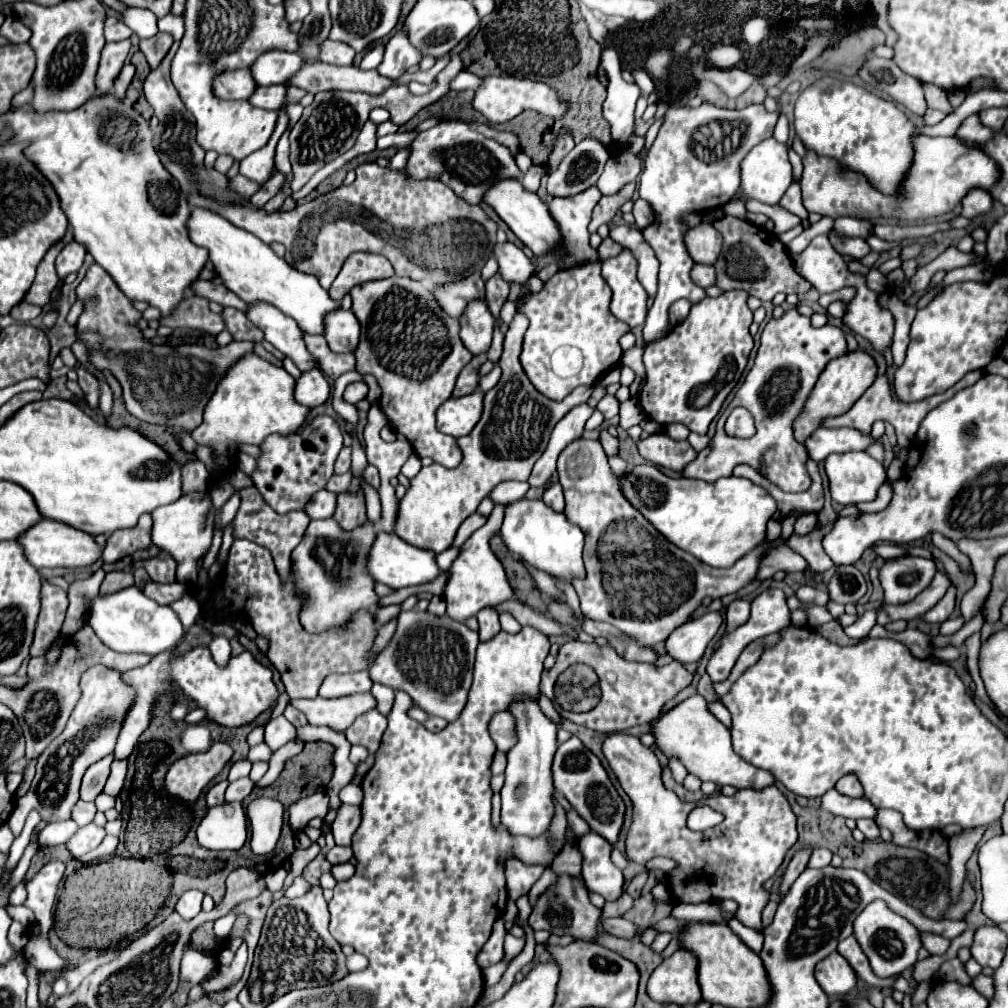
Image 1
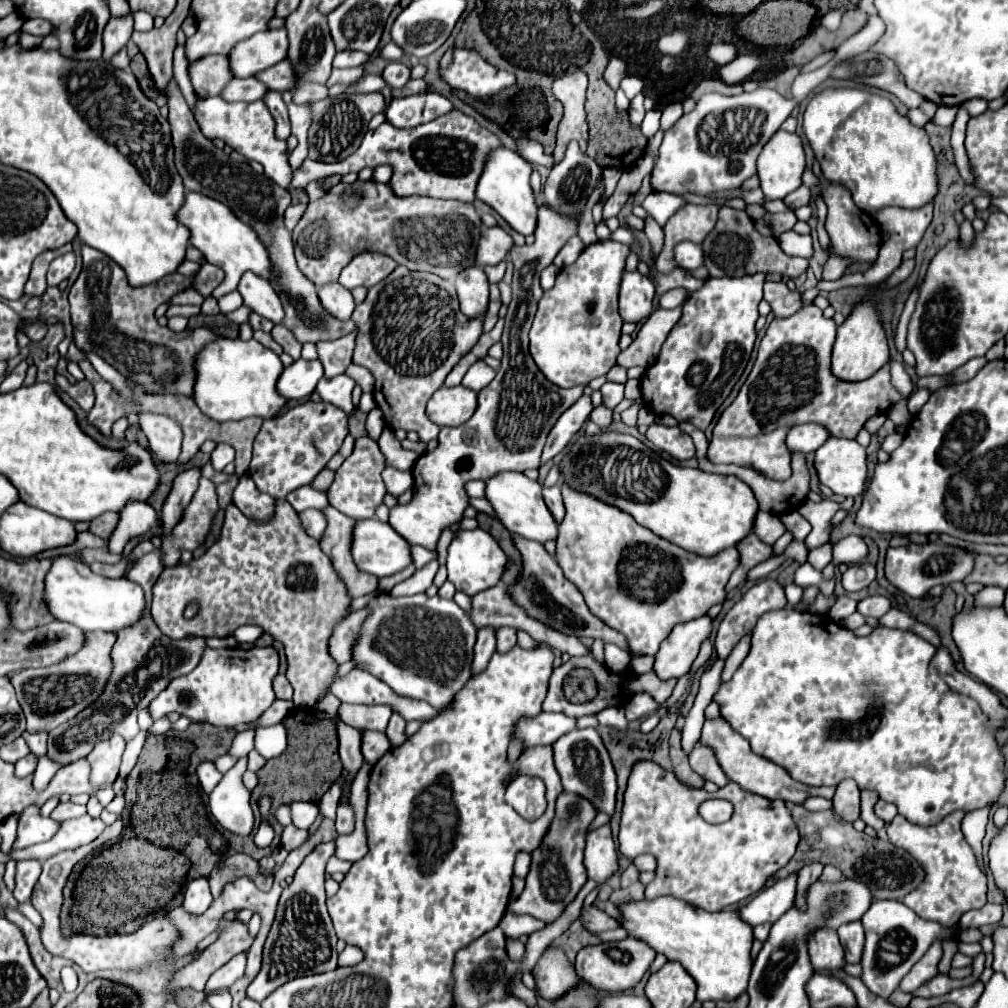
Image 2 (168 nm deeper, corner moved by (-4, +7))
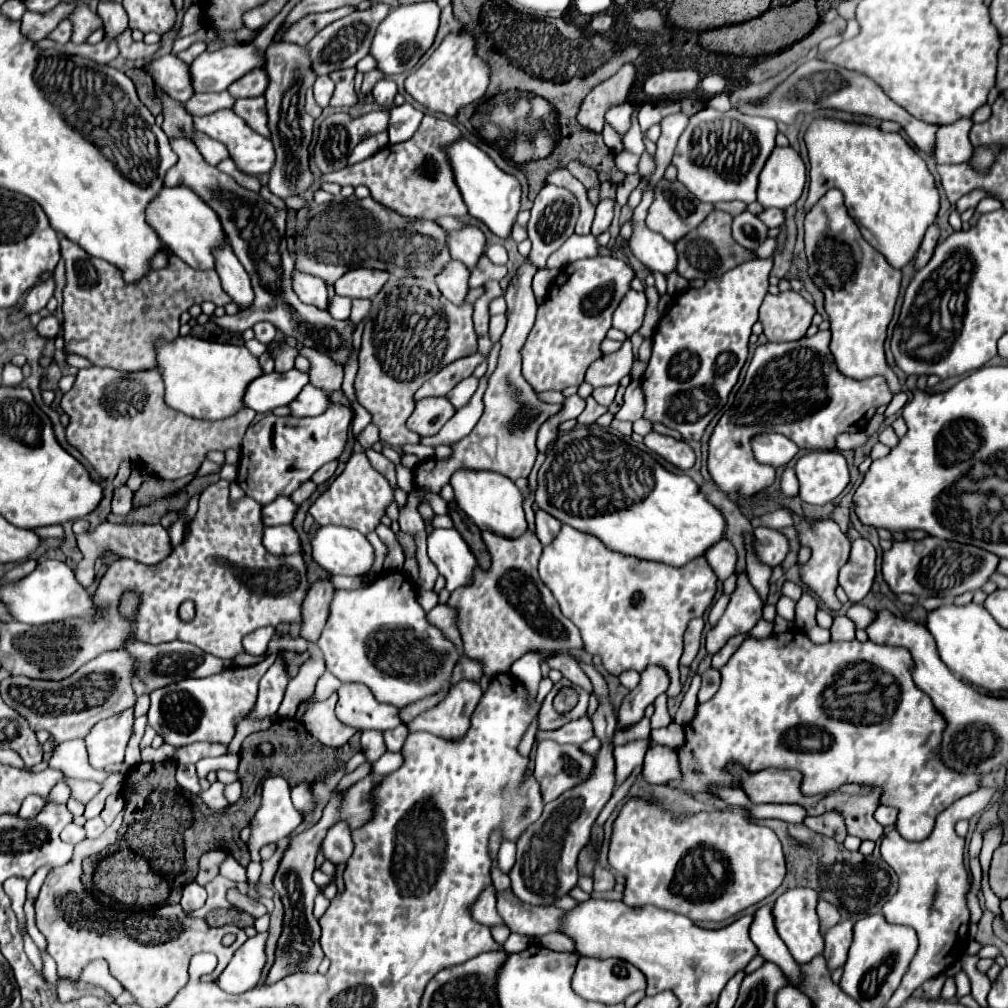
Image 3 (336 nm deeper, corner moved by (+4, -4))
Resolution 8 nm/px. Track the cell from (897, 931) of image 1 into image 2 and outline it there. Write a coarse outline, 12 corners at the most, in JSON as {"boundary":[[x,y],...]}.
{"boundary":[[900,901],[864,913],[862,981],[890,997],[934,939],[960,925],[926,921]]}

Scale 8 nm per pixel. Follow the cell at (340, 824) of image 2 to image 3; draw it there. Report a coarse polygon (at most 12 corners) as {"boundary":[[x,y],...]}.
{"boundary":[[334,822],[320,844],[332,864],[344,864],[354,848],[352,830]]}

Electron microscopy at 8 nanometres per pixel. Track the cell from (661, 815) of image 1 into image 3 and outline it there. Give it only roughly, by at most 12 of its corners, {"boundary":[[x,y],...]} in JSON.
{"boundary":[[628,800],[608,860],[628,906],[722,922],[786,876],[730,806]]}

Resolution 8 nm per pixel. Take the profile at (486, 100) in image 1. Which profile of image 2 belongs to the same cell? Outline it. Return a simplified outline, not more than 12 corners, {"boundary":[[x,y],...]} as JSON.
{"boundary":[[456,49],[440,73],[452,89],[488,97],[516,85],[476,51]]}

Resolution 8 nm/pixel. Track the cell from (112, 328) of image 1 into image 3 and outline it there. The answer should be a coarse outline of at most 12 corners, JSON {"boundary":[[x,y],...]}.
{"boundary":[[60,236],[64,350],[156,366],[180,314],[230,304],[216,270],[178,256],[124,282]]}

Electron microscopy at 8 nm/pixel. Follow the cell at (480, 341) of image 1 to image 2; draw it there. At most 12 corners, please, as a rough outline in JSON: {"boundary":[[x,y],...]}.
{"boundary":[[482,267],[456,277],[460,311],[482,319],[488,311],[488,279]]}

